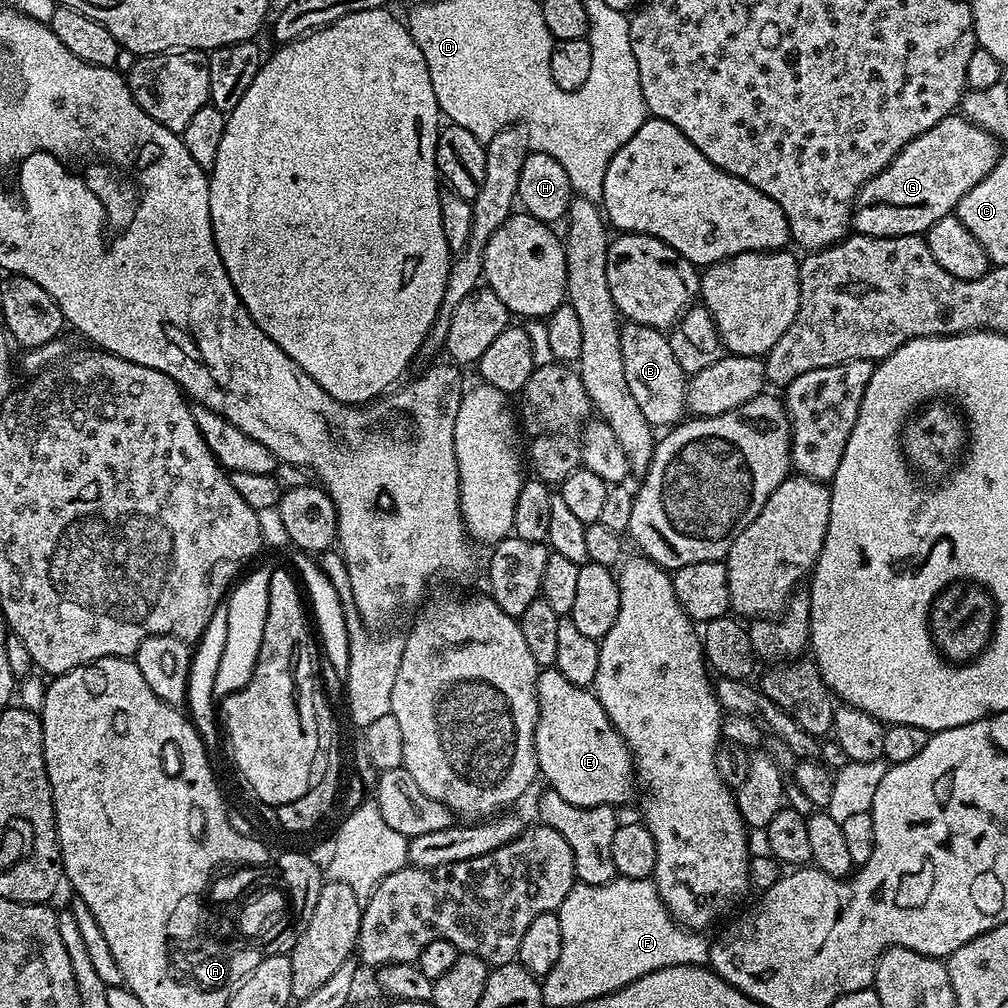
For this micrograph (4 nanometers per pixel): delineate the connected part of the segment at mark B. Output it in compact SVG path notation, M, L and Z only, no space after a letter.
M625 323L620 330L622 338L622 366L626 369L626 383L630 385L630 394L638 402L638 410L646 422L656 430L668 430L685 419L688 406L689 377L678 366L674 350L670 350L667 335L659 328Z

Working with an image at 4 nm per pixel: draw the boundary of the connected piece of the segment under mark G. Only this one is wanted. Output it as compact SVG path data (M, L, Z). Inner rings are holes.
M953 114L942 118L938 126L930 126L926 134L918 134L914 142L910 142L886 166L886 170L879 172L870 182L860 187L856 202L852 210L852 228L861 236L918 236L927 233L938 218L953 215L962 202L962 198L969 190L974 190L990 170L1000 160L1002 155L1001 141L972 124L965 116Z

